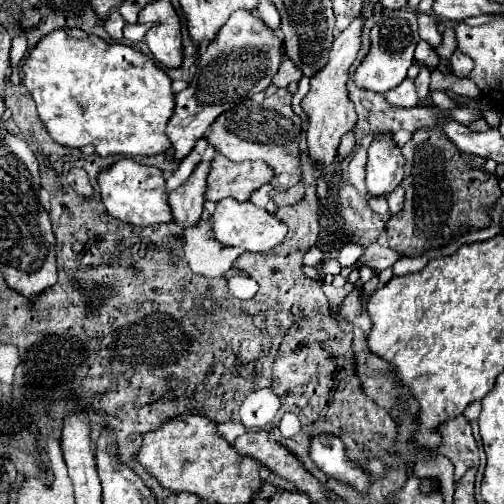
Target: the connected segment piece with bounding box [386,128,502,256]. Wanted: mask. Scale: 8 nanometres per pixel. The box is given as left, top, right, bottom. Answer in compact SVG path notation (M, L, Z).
M440 128L416 130L404 144L402 154L406 158L406 174L402 180L406 202L402 212L394 214L386 224L390 248L400 250L404 256L422 256L430 248L444 246L450 240L452 230L462 224L470 224L472 228L486 228L492 224L484 208L502 196L498 178L472 166Z

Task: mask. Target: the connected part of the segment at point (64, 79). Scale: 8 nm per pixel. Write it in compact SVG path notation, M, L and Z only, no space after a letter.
M64 28L42 38L40 44L36 44L36 48L24 60L22 70L24 86L36 100L40 120L58 144L68 148L82 148L92 144L100 156L154 156L164 154L170 148L170 140L164 134L164 128L174 110L172 80L154 64L152 58L140 50L118 42L106 42L76 28Z

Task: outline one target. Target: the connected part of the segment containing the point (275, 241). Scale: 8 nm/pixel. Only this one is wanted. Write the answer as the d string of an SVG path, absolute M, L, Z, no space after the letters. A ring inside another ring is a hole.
M224 198L218 202L216 212L212 216L212 228L214 228L214 238L222 242L224 246L238 246L248 252L264 252L270 248L276 248L278 244L284 242L288 228L284 222L280 222L274 214L270 214L264 208L254 206L252 202L236 202L234 198Z

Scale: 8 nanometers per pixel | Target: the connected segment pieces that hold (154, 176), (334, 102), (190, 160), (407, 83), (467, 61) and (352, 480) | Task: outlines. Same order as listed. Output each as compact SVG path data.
M122 158L108 170L98 176L98 184L102 190L102 202L110 216L136 224L136 226L150 226L172 222L172 210L168 206L168 192L166 192L166 178L164 172L156 166L144 166L136 160Z
M360 14L336 40L330 52L328 64L310 80L310 92L302 100L304 110L310 116L310 128L308 128L308 154L314 162L322 162L324 166L332 164L340 138L354 128L356 124L356 112L354 106L348 98L348 70L356 62L356 56L360 52L360 42L362 42L362 28L364 28L366 16Z
M200 138L198 142L196 142L196 146L192 148L192 152L180 162L180 166L178 166L178 170L168 178L168 190L174 190L174 188L178 188L180 186L180 182L184 182L184 178L188 178L190 174L192 174L192 170L196 168L196 164L202 160L202 156L204 156L204 150L208 148L208 142L206 142L206 138Z
M404 80L400 86L388 90L386 94L386 100L390 104L396 104L396 106L404 106L404 108L412 108L416 106L416 86L414 86L414 80Z
M456 50L456 52L452 54L450 64L452 64L452 74L454 74L456 78L466 78L466 76L472 72L472 66L474 66L472 58L468 58L466 54L462 54L460 50Z
M332 434L314 436L310 458L328 476L342 480L344 484L350 484L354 490L360 490L360 492L370 490L370 476L360 466L348 460L344 444L338 436L332 436Z

